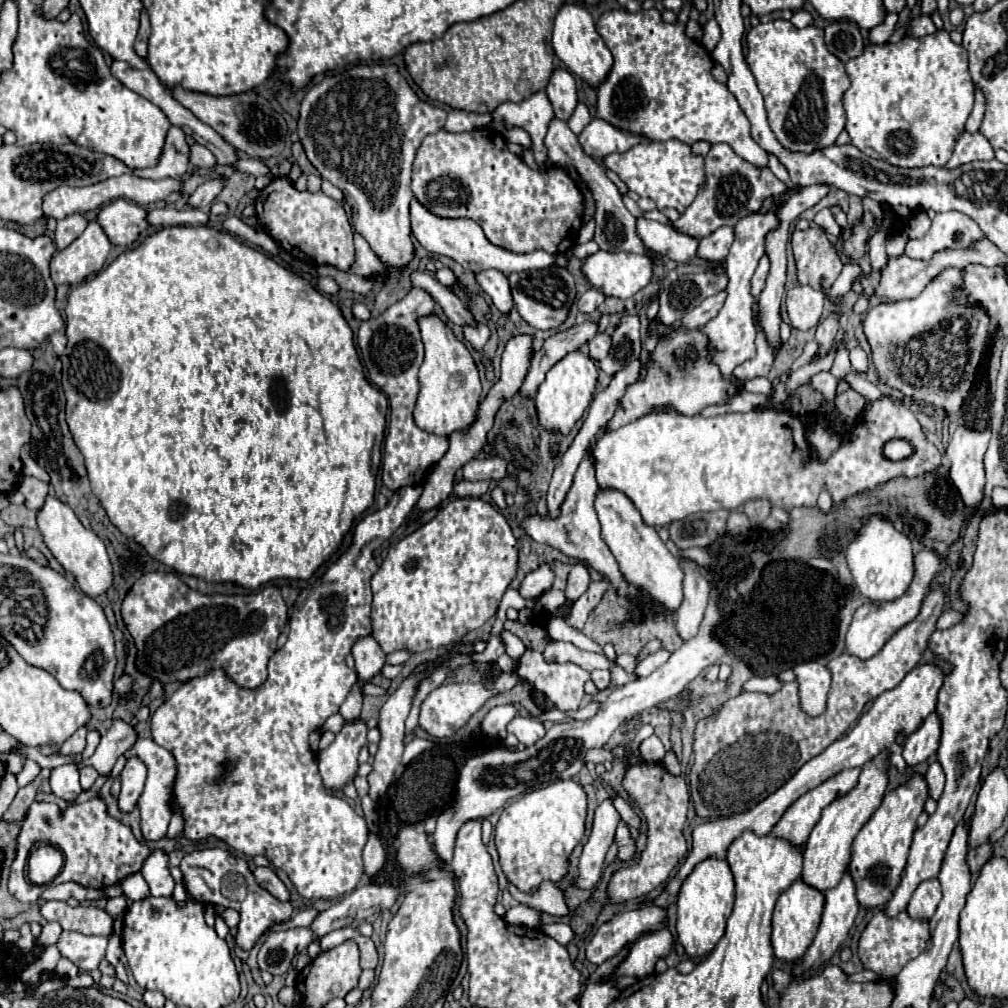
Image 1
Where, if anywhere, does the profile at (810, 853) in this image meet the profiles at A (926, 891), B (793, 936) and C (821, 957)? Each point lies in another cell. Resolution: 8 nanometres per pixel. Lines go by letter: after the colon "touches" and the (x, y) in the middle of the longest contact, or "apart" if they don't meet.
A: apart
B: touches (810, 885)
C: touches (837, 884)

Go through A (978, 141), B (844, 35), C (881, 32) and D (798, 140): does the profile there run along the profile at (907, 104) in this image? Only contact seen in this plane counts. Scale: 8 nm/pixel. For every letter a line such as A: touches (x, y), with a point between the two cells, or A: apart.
A: touches (954, 147)
B: touches (857, 56)
C: touches (876, 43)
D: touches (844, 93)

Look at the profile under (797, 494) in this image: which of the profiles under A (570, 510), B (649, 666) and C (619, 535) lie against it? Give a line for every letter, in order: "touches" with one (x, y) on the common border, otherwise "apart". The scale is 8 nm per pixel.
A: touches (593, 470)
B: apart
C: touches (632, 504)

